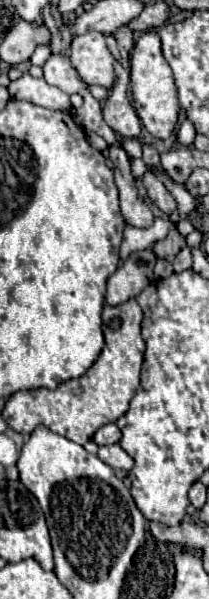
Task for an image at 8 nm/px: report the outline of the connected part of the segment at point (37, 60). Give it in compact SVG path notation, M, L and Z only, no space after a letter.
M38 45L38 49L30 57L30 61L32 61L32 65L40 65L42 67L48 57L50 57L50 45Z

